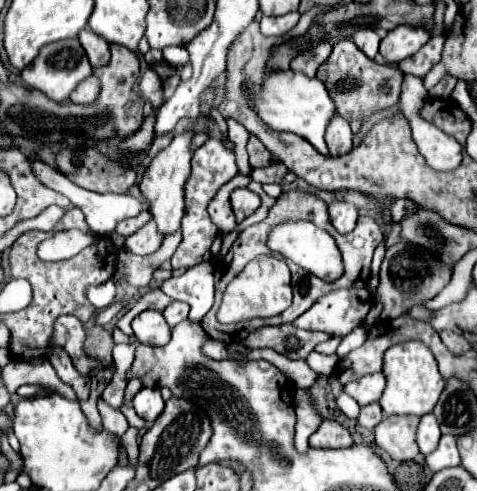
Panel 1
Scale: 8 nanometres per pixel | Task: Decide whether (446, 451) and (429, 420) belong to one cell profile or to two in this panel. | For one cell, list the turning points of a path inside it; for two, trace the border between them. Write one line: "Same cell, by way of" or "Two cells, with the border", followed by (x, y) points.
Two cells, with the border (423, 458), (426, 455), (432, 453), (432, 451), (439, 445), (441, 434)

